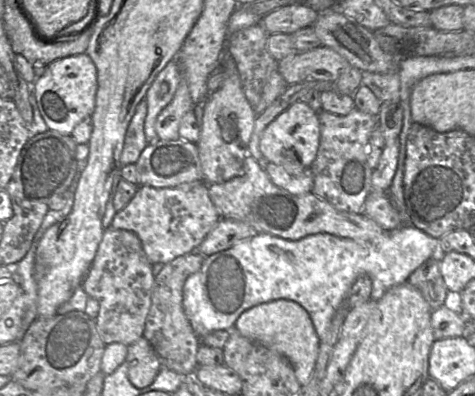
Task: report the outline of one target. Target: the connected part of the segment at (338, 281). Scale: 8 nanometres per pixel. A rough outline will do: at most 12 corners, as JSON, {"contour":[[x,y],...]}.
{"contour":[[412,225],[371,241],[258,233],[184,282],[201,339],[287,299],[322,340],[358,277],[370,299],[439,253]]}

